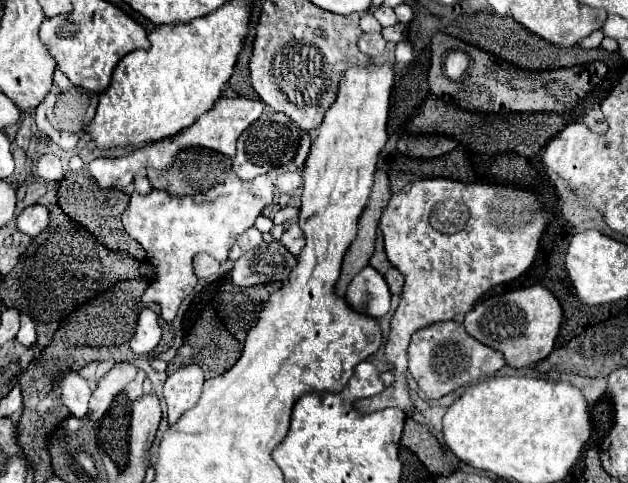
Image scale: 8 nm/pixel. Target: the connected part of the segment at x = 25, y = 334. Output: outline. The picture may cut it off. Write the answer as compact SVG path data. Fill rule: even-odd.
M21 316L21 328L19 328L17 340L23 346L31 346L35 342L35 326L31 322L27 322L27 316Z

